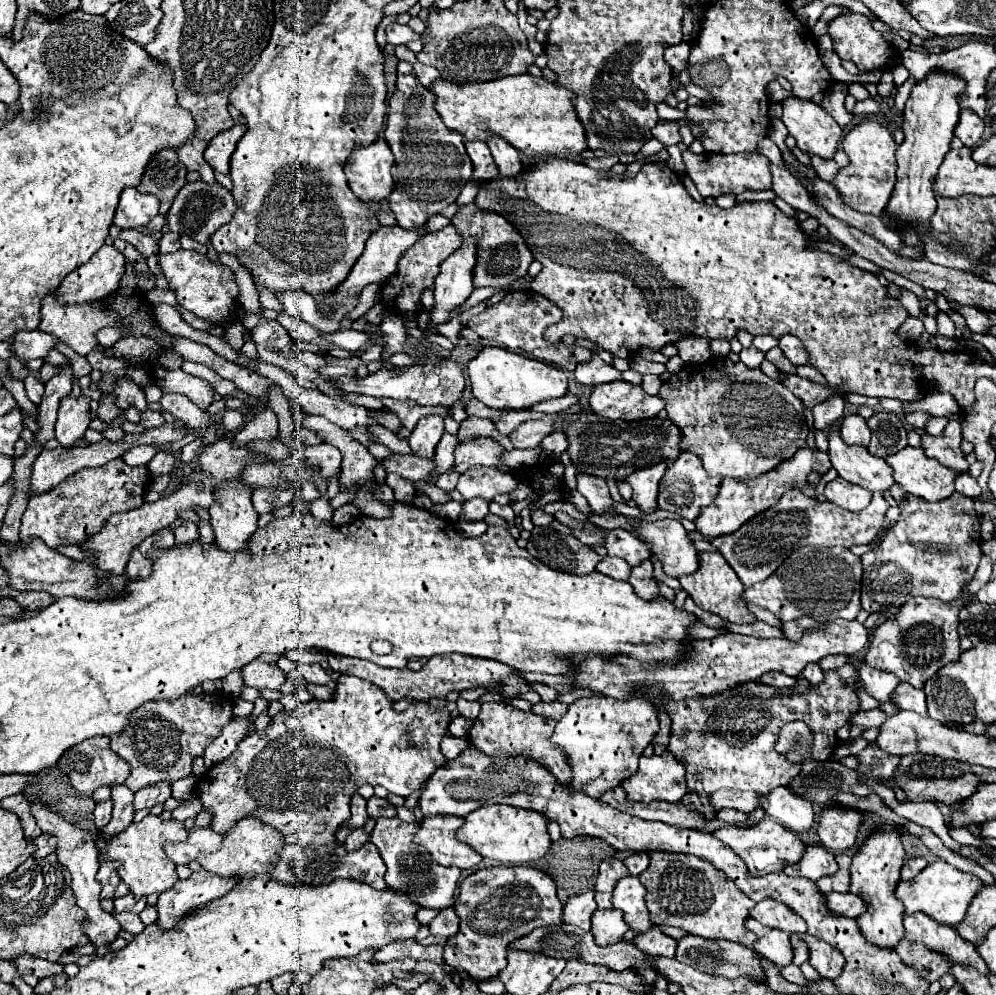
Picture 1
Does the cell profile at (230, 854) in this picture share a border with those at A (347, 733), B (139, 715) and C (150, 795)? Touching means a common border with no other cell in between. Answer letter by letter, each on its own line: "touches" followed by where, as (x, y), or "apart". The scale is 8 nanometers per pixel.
A: touches (258, 819)
B: apart
C: apart

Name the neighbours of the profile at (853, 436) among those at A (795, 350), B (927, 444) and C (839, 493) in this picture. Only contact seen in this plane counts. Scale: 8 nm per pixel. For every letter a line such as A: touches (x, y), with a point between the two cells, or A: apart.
A: apart
B: apart
C: apart

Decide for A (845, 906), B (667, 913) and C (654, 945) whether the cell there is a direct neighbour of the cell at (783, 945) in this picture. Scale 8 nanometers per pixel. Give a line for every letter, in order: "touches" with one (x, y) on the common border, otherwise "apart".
A: apart
B: touches (752, 932)
C: apart

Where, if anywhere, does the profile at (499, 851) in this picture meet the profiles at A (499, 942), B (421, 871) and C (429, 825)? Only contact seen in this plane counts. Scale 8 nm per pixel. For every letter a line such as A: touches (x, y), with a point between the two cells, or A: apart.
A: touches (510, 865)
B: apart
C: touches (466, 843)

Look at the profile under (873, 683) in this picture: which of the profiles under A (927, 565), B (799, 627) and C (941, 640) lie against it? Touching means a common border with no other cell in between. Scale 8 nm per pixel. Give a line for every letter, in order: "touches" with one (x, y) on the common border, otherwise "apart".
A: apart
B: apart
C: touches (882, 669)

